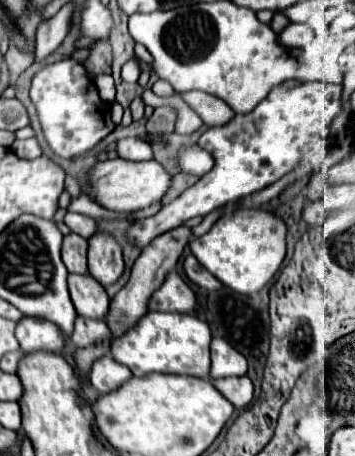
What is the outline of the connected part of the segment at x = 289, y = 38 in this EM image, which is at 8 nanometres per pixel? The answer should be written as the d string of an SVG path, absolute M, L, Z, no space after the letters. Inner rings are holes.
M290 23L280 35L280 43L284 43L286 47L302 47L306 43L310 43L314 37L314 31L308 25L302 23Z

